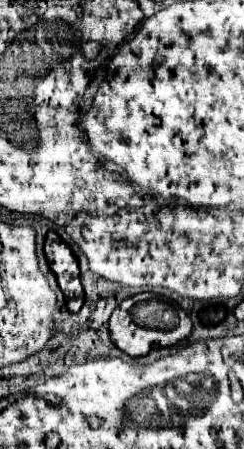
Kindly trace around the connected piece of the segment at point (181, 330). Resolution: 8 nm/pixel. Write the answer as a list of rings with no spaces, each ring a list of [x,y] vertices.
[[[139,293],[123,303],[117,305],[109,319],[109,333],[111,341],[127,355],[131,357],[141,357],[147,355],[153,349],[165,349],[173,347],[179,341],[187,339],[193,331],[193,323],[189,315],[179,307],[177,301],[167,299],[157,293]]]

